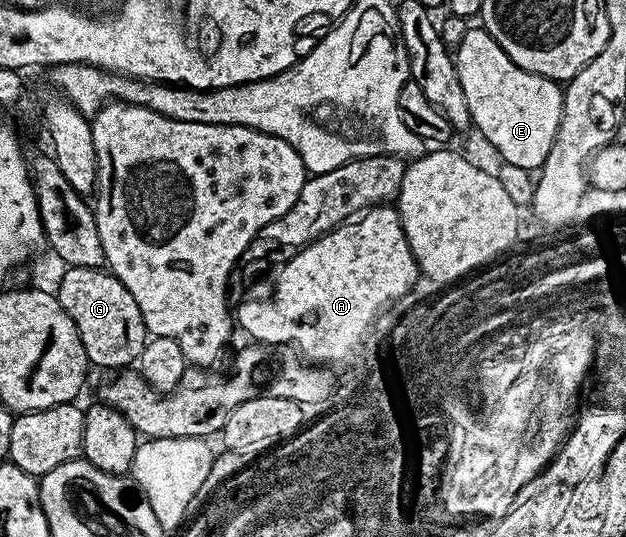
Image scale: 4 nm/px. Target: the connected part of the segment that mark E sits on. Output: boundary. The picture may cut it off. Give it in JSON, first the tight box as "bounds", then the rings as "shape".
{"bounds":[455,25,565,171],"shape":[[[480,25],[470,26],[469,31],[463,33],[463,41],[455,49],[455,62],[459,85],[463,85],[463,93],[467,97],[472,126],[491,141],[505,163],[519,165],[528,171],[536,166],[542,167],[556,141],[557,130],[560,129],[565,100],[562,84],[515,65],[515,61],[511,61],[511,57],[507,57],[507,53],[497,44],[495,37],[491,37]]]}

